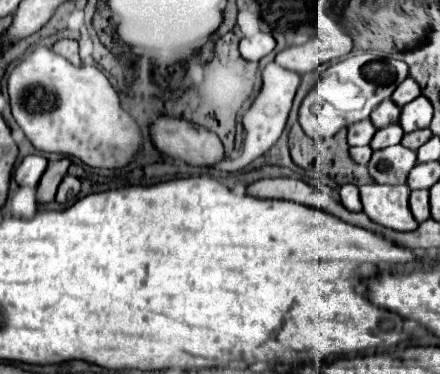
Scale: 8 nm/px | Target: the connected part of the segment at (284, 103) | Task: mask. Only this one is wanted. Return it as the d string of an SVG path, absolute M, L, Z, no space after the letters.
M270 62L264 70L262 70L262 88L256 94L252 106L244 112L242 116L242 124L246 128L246 138L244 138L244 146L242 146L242 154L236 160L222 160L216 168L224 170L224 172L236 172L242 170L244 166L248 166L252 160L260 158L264 152L268 152L276 140L280 138L286 120L288 120L288 112L292 108L292 100L294 94L300 86L300 74L292 72L292 70L284 70L280 68L276 62Z

